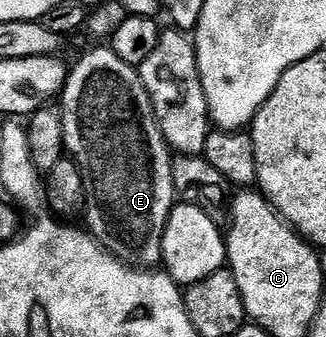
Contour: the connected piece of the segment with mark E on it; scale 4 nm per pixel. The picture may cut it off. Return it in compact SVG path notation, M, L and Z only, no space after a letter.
M112 47L97 48L87 53L77 65L72 65L59 95L59 105L65 135L64 151L77 161L85 179L83 220L89 223L88 231L102 248L118 260L142 270L156 269L161 264L165 223L169 221L169 213L175 203L174 153L165 156L170 146L143 86L140 71L117 57Z

